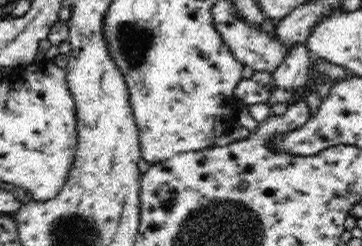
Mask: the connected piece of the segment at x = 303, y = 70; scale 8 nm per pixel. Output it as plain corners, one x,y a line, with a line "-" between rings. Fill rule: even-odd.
305,44
288,49
287,58
274,70
272,88
280,88
293,95
306,85
313,59

